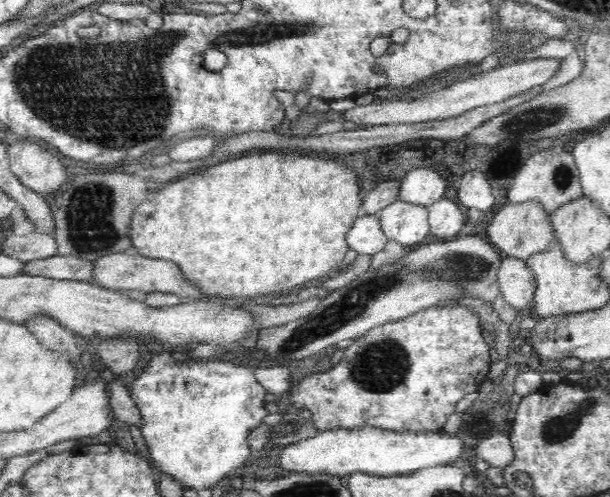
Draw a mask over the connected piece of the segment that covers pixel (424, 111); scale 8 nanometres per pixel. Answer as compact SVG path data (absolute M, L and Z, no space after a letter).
M557 57L540 58L525 62L514 62L512 65L496 67L487 73L465 81L454 82L447 88L430 91L422 94L422 97L411 98L412 101L392 101L392 98L384 100L381 104L368 104L367 106L355 106L351 110L338 116L352 123L364 127L375 125L390 125L393 123L424 123L424 121L438 121L438 119L450 119L464 115L468 111L487 105L494 105L531 92L535 87L544 85L554 79L563 68L563 59Z

